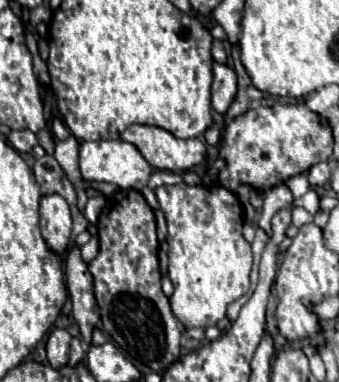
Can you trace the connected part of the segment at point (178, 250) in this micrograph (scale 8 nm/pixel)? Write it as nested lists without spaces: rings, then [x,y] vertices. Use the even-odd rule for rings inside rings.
[[[187,184],[159,186],[155,190],[155,196],[159,200],[161,210],[165,212],[167,228],[169,228],[168,277],[175,286],[175,292],[169,298],[171,310],[185,328],[215,326],[219,320],[227,316],[227,306],[249,292],[249,274],[253,268],[253,254],[251,254],[251,246],[241,236],[241,228],[243,228],[241,202],[237,200],[233,192],[229,192],[227,188],[219,184],[215,186],[187,186]]]

